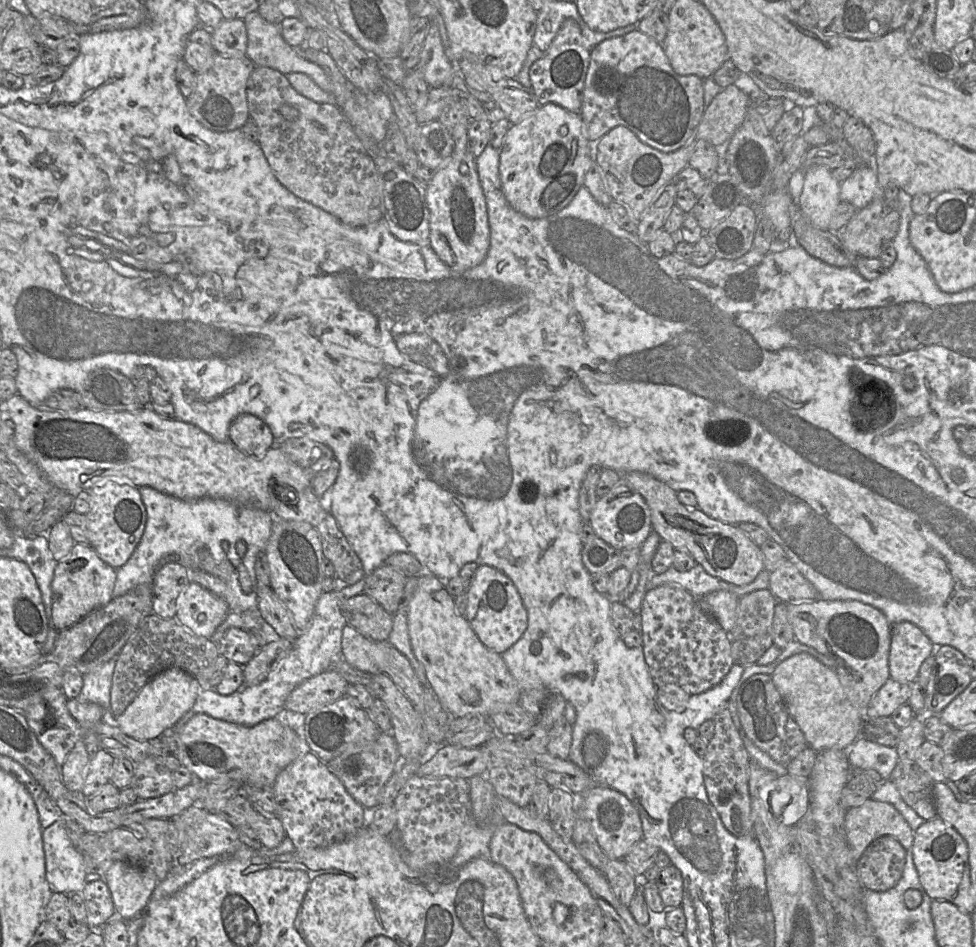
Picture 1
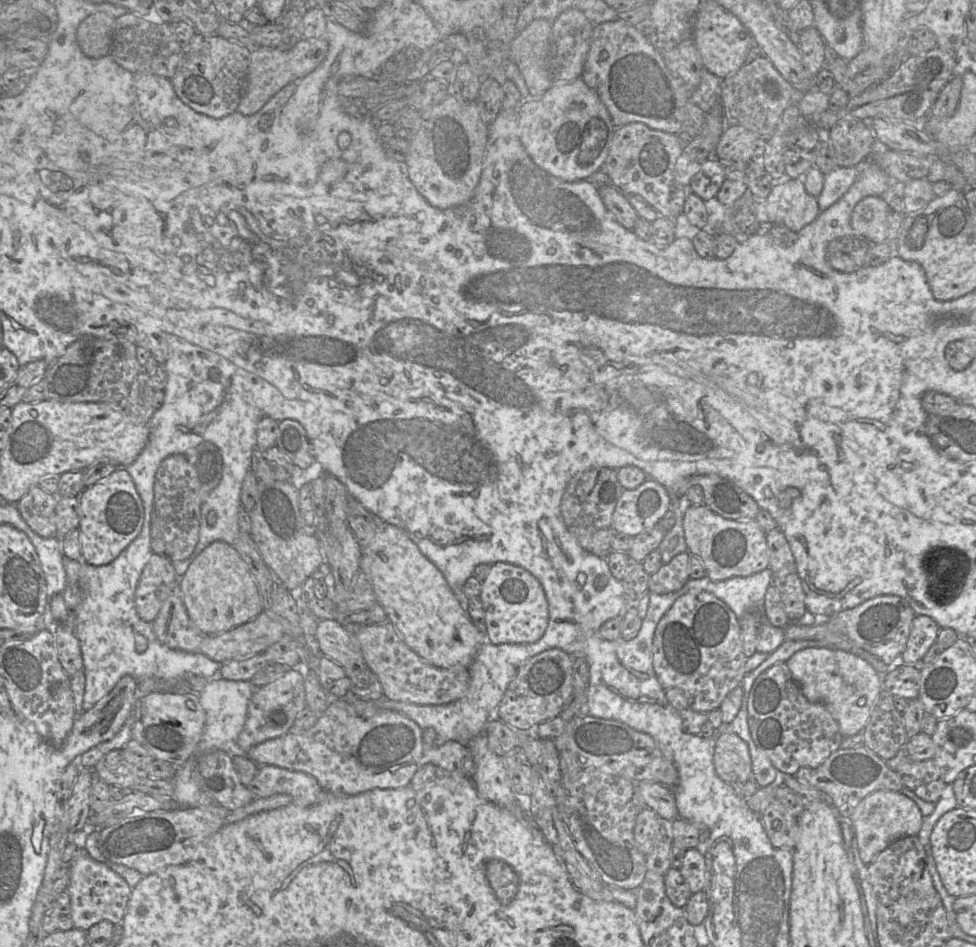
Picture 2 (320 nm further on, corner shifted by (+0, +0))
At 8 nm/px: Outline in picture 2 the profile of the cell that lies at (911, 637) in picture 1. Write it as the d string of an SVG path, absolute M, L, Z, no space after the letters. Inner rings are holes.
M915 615L905 649L900 655L900 662L920 665L924 655L936 642L940 628L930 616Z

